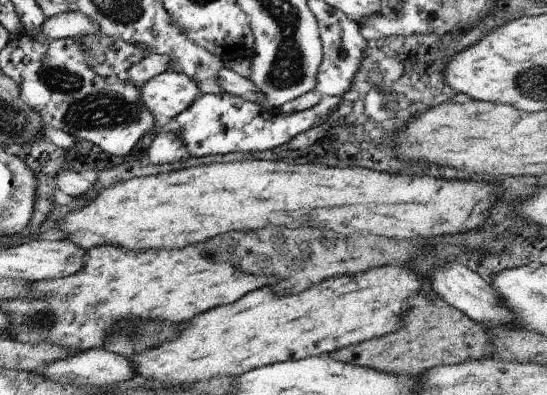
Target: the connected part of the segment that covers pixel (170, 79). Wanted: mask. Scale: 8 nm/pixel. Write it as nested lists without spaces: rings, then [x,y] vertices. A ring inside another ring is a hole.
[[[171,69],[141,84],[140,90],[140,98],[154,118],[174,118],[202,94],[194,78]]]

